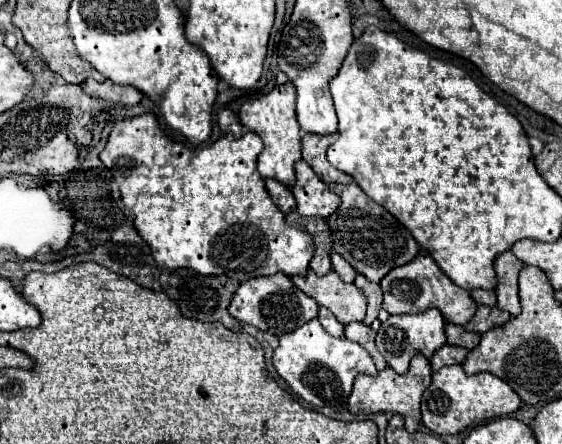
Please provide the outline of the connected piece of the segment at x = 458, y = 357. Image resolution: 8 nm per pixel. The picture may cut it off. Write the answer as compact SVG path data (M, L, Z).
M445 344L443 348L439 348L439 350L431 356L431 368L433 368L433 372L437 372L437 370L441 370L443 366L463 364L465 356L467 356L467 350L465 350L465 348L455 348L455 346Z

